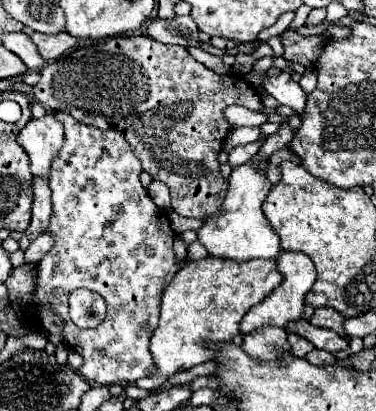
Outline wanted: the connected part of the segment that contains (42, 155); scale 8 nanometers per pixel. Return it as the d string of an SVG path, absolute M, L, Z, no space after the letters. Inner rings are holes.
M54 114L32 118L16 136L30 158L34 176L48 176L50 164L64 142L64 128Z

